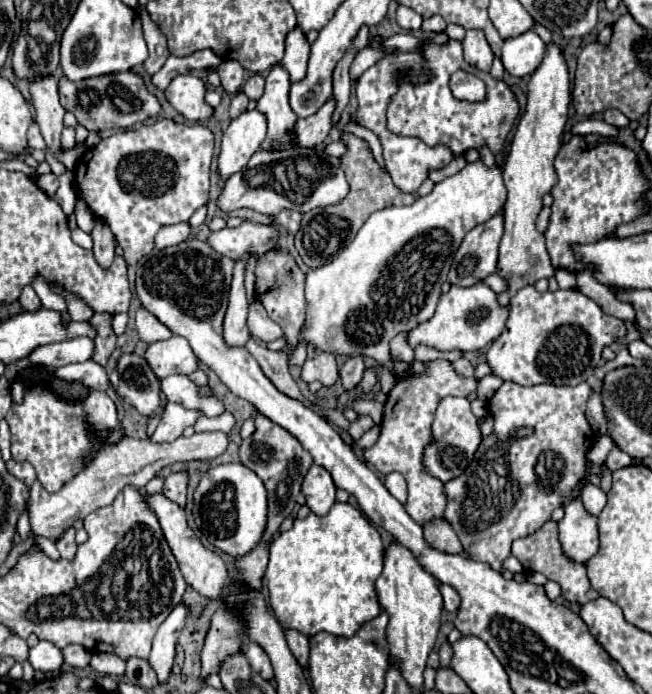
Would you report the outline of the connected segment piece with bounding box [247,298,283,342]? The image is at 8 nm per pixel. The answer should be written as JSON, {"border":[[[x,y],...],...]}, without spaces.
{"border":[[[253,298],[253,302],[249,304],[247,326],[249,326],[251,336],[255,336],[261,342],[271,342],[271,340],[283,336],[281,328],[273,320],[269,320],[269,316],[267,316],[267,312],[265,312],[259,298]]]}

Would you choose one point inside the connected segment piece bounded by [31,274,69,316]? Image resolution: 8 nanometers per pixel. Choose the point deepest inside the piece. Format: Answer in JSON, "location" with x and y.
{"location":[49,299]}

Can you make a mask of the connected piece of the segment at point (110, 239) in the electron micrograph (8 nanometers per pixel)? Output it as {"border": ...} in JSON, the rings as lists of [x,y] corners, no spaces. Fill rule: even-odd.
{"border":[[[97,220],[95,228],[91,232],[91,238],[93,238],[93,254],[95,254],[95,260],[103,268],[109,268],[113,264],[115,244],[117,244],[117,238],[113,236],[109,224],[103,222],[103,220]]]}

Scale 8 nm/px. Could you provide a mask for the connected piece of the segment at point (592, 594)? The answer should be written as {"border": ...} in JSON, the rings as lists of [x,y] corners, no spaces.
{"border":[[[555,520],[545,522],[535,534],[515,540],[515,542],[513,542],[513,548],[511,548],[511,554],[523,564],[525,570],[529,570],[529,572],[531,572],[531,570],[533,570],[533,572],[541,572],[541,574],[545,574],[549,580],[559,582],[559,586],[561,586],[561,590],[563,590],[563,598],[567,598],[569,602],[587,604],[587,602],[599,598],[597,590],[593,590],[593,586],[591,586],[589,578],[587,578],[585,564],[573,562],[569,556],[565,556],[565,552],[563,552],[563,548],[561,548],[561,542],[559,542],[559,532],[557,532],[557,522],[555,522]]]}

